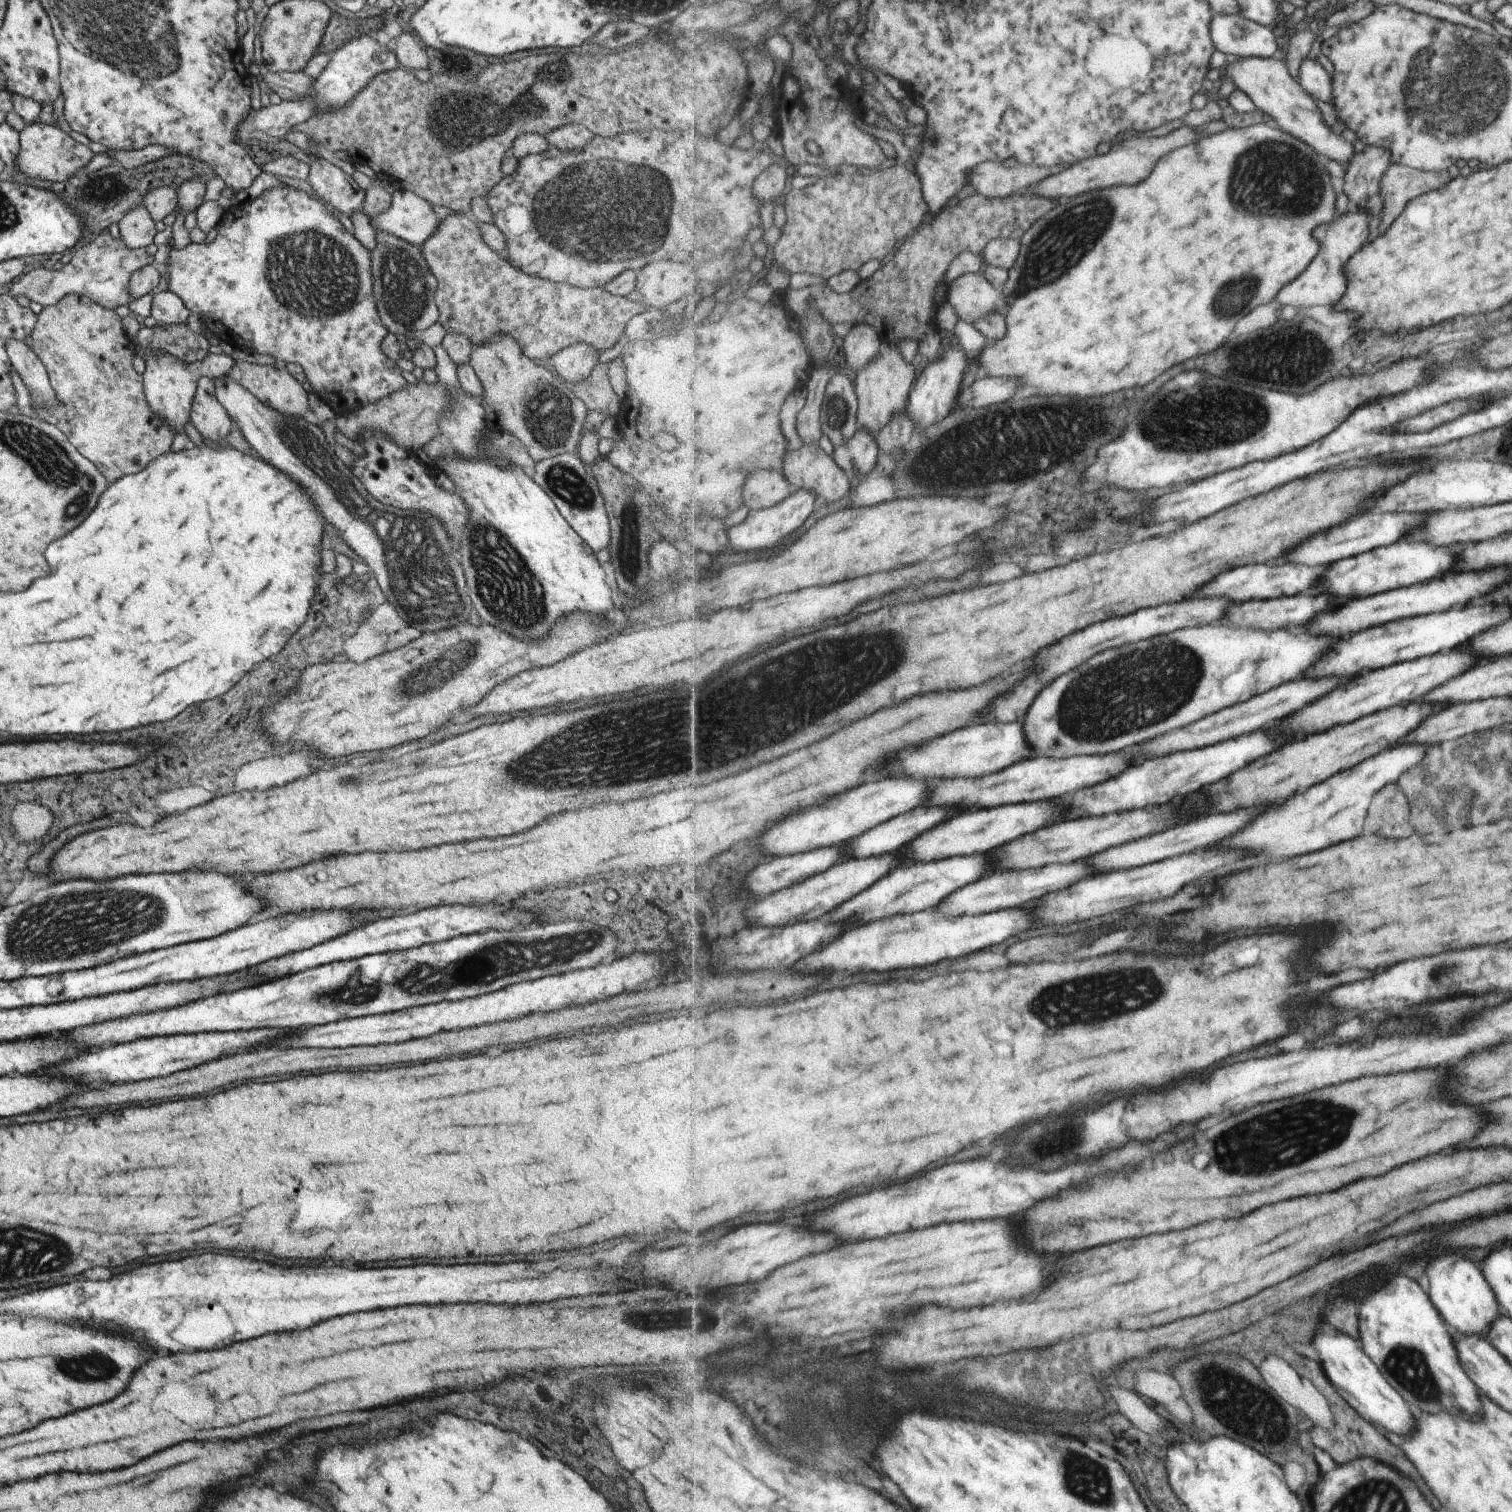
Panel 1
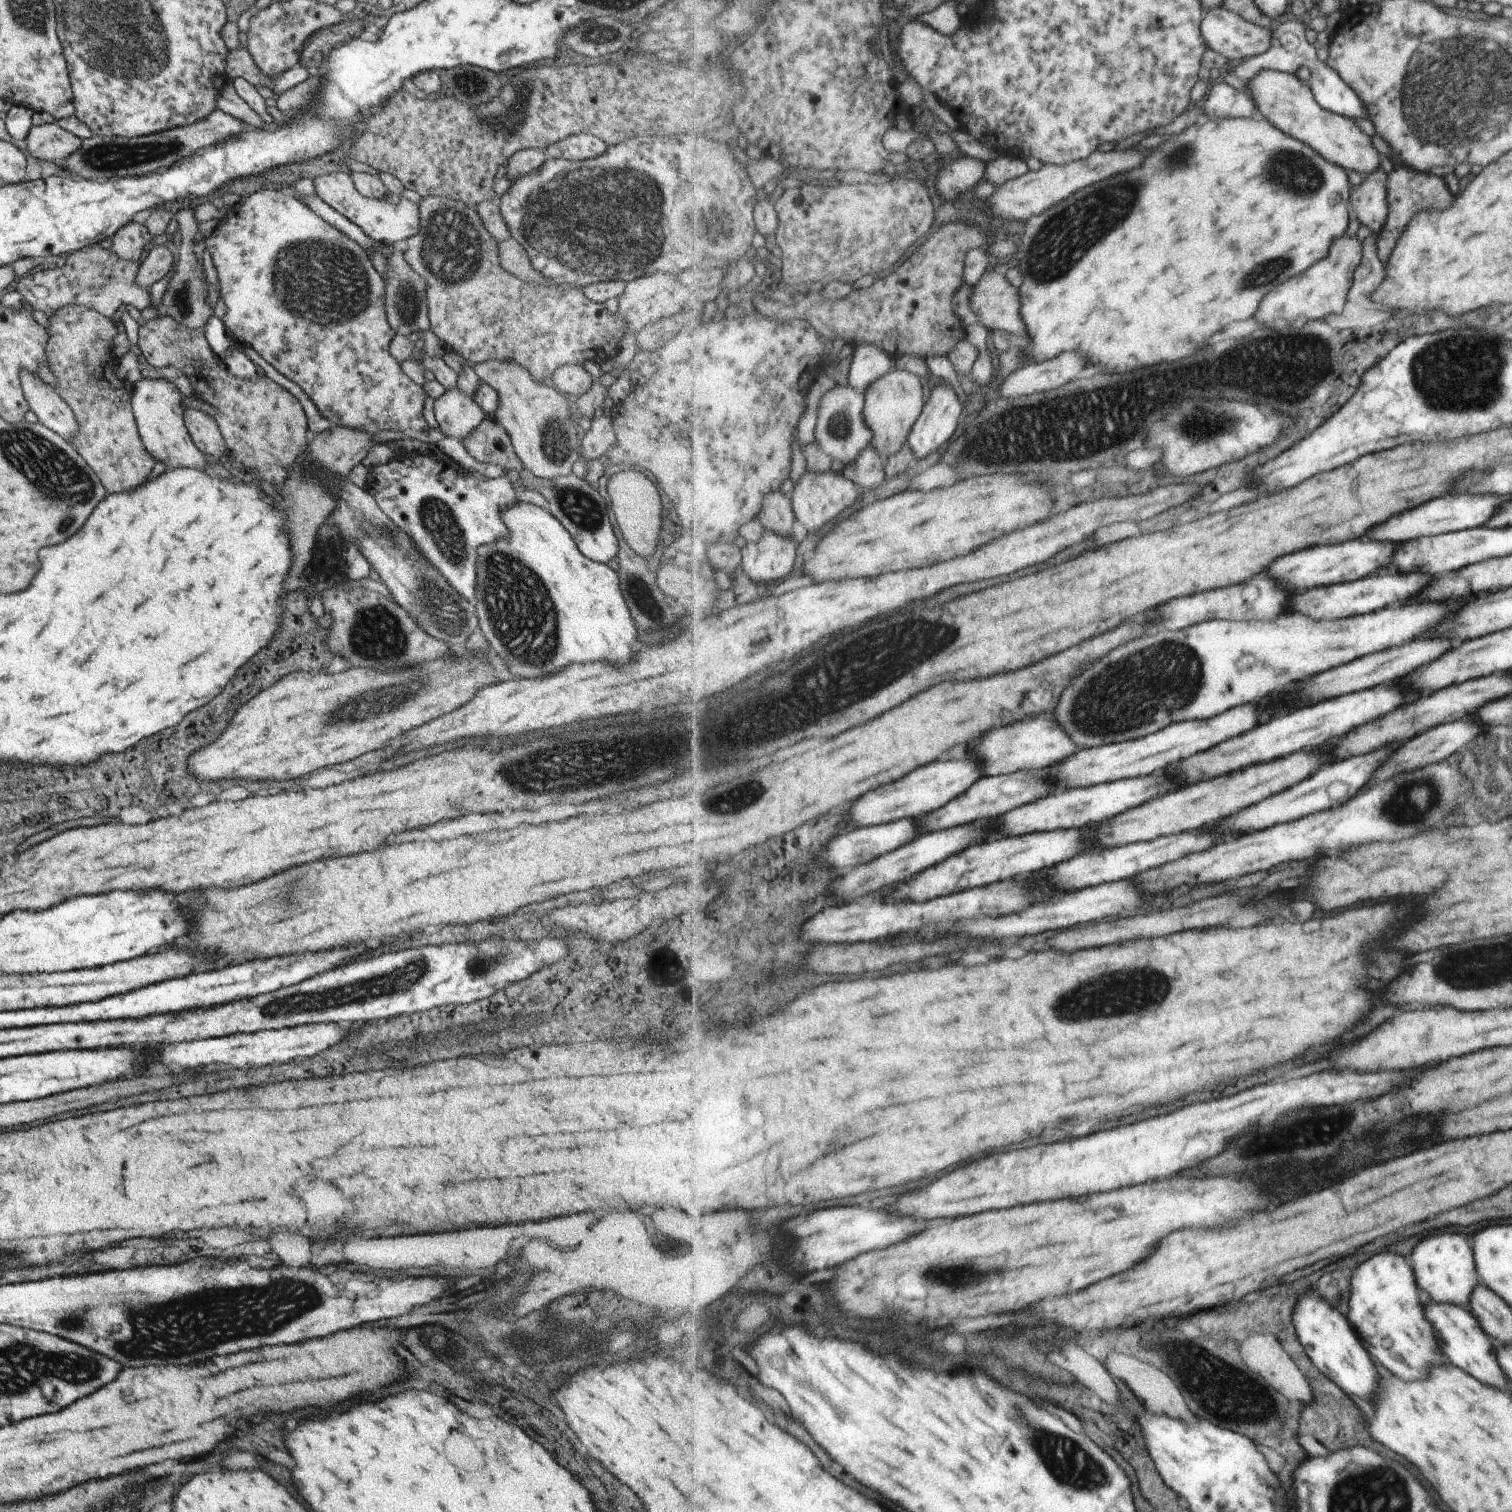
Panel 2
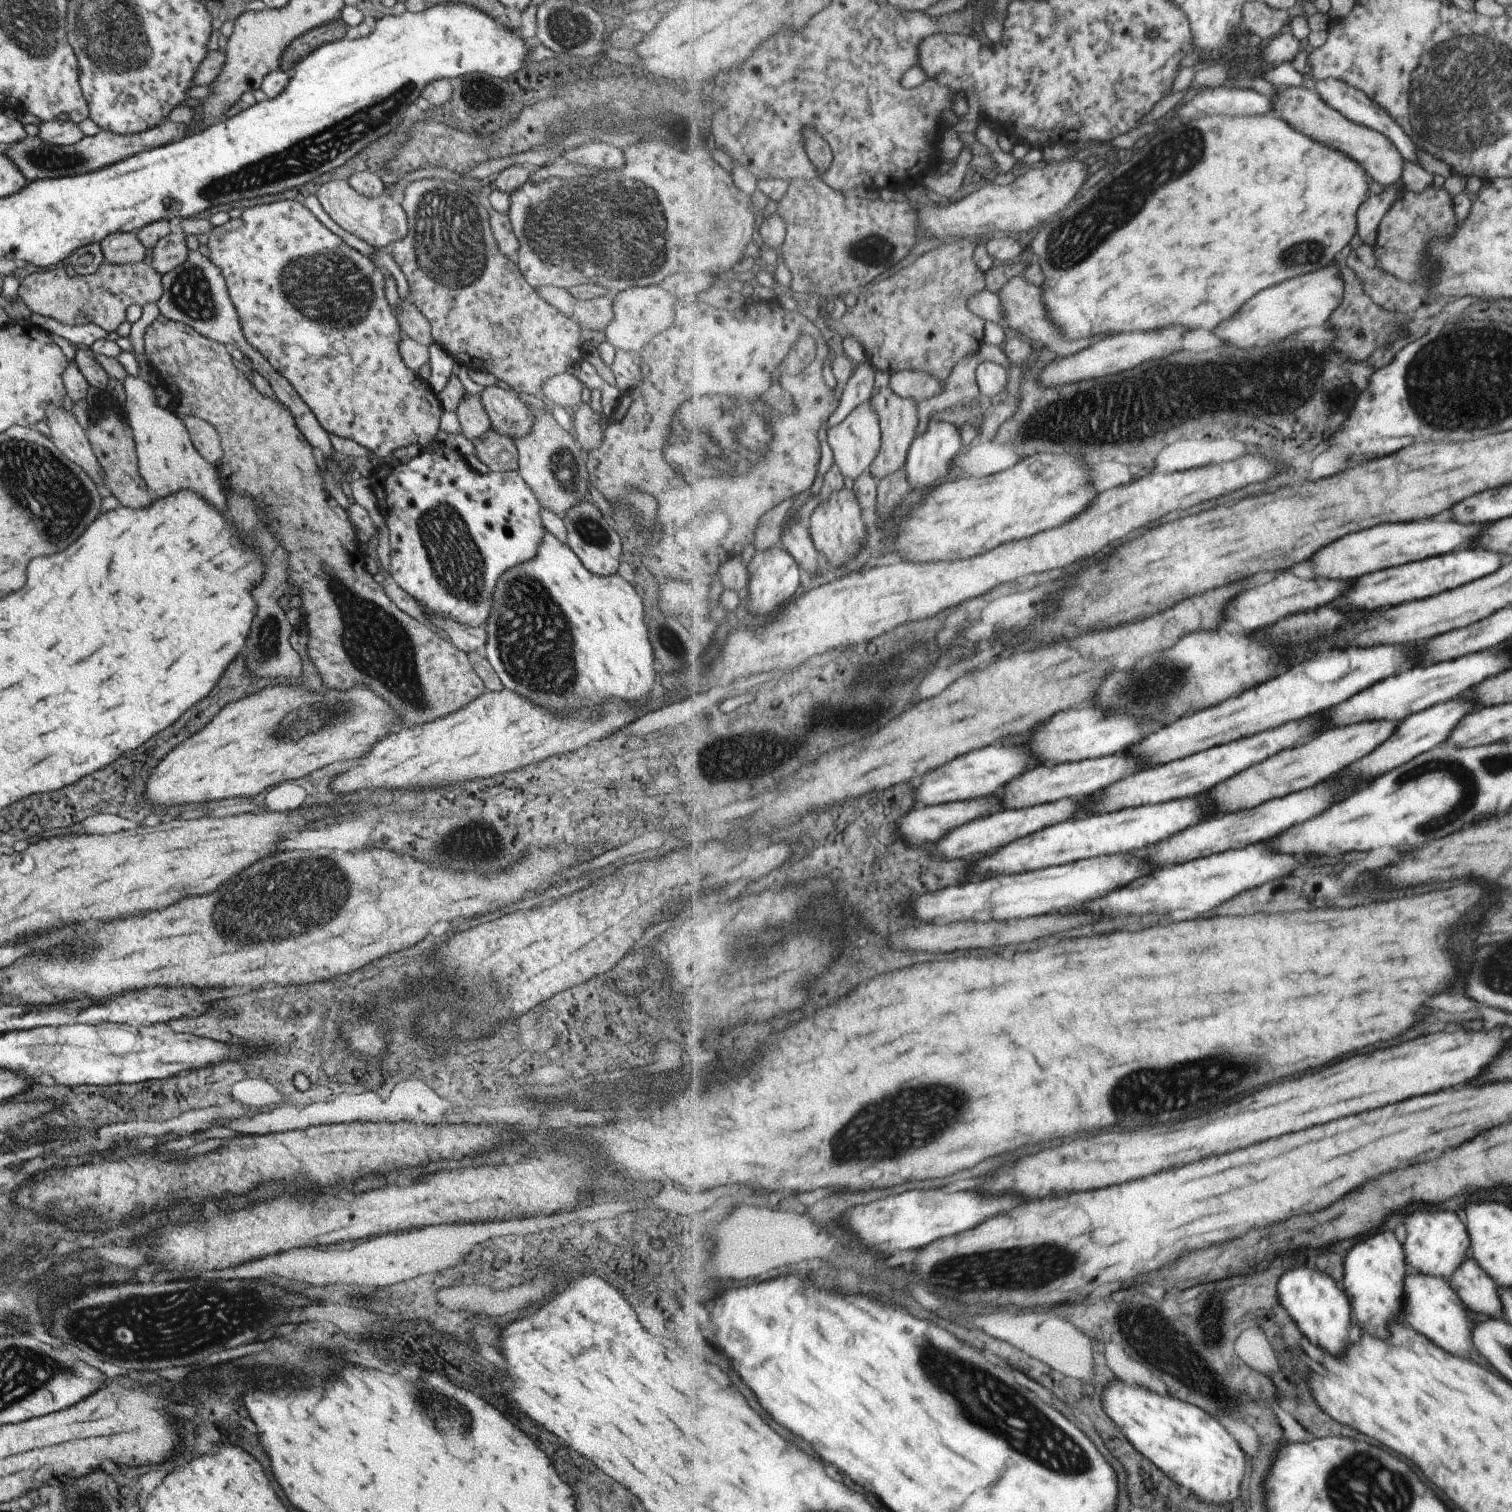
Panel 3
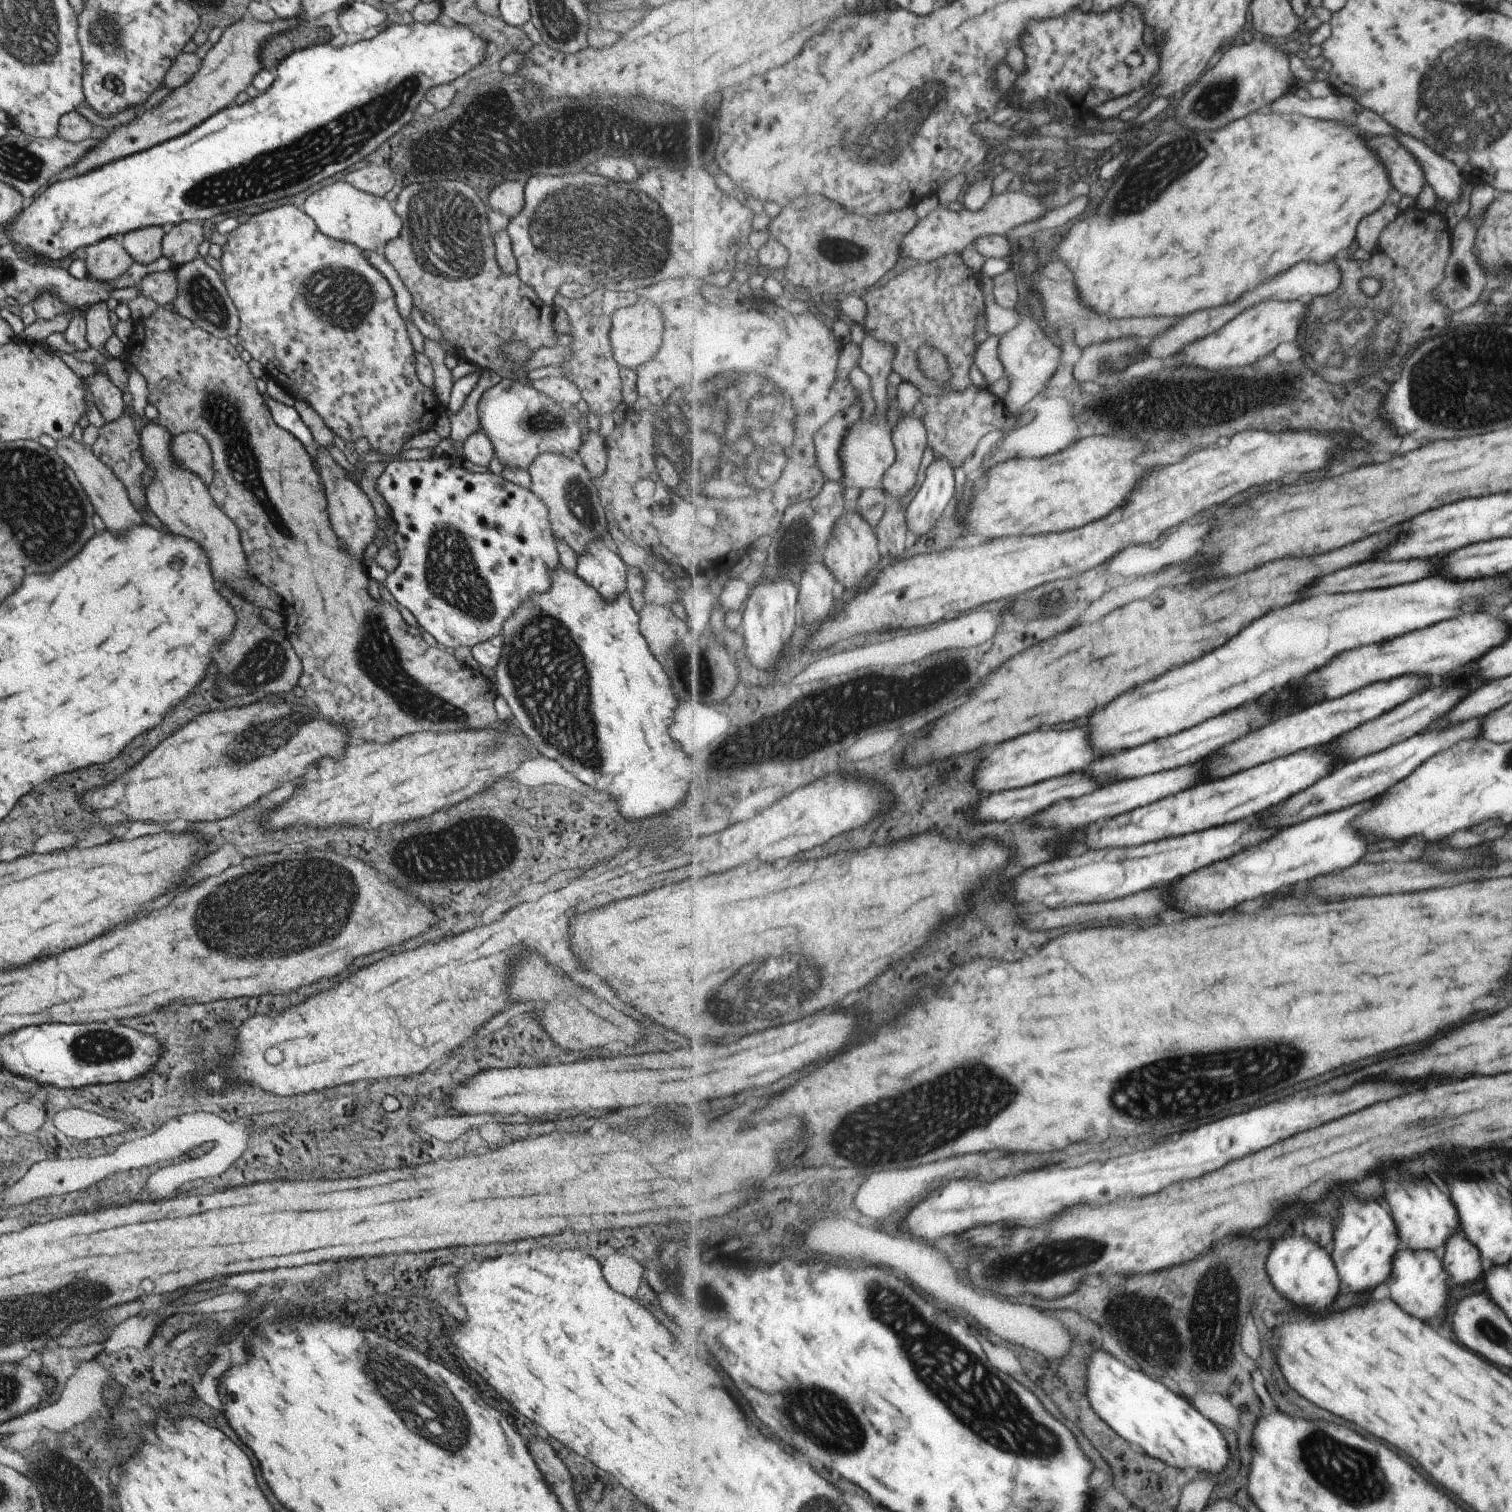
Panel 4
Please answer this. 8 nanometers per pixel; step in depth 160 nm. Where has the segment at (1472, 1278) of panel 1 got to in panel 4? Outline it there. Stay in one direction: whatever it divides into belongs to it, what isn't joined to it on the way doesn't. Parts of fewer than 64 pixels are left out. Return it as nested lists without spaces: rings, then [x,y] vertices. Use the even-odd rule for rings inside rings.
[[[1391,1172],[1389,1178],[1385,1180],[1383,1188],[1385,1188],[1385,1200],[1393,1212],[1393,1220],[1397,1220],[1397,1228],[1401,1228],[1403,1248],[1413,1251],[1435,1251],[1435,1248],[1439,1248],[1439,1246],[1444,1248],[1445,1240],[1455,1233],[1455,1226],[1460,1222],[1457,1222],[1457,1212],[1455,1212],[1453,1204],[1449,1202],[1449,1198],[1443,1192],[1437,1190],[1437,1186],[1423,1184],[1419,1180],[1411,1180],[1409,1176],[1399,1178],[1399,1172]]]

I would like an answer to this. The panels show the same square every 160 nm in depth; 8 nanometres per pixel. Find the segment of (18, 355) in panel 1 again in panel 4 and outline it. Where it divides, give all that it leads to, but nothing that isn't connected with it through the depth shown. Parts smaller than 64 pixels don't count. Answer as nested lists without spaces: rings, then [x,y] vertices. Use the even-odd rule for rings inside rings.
[[[69,436],[56,442],[53,450],[69,466],[107,530],[125,530],[127,526],[143,523],[140,514],[128,499],[123,483],[91,454],[90,448],[85,448],[82,442],[73,442]]]

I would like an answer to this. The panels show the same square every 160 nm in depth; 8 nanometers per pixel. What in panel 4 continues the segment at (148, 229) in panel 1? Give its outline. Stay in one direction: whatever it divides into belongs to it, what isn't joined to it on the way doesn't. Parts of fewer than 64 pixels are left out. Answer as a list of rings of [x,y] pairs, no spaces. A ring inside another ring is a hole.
[[[112,237],[99,240],[85,248],[83,257],[86,276],[99,283],[116,280],[131,264],[131,256]]]

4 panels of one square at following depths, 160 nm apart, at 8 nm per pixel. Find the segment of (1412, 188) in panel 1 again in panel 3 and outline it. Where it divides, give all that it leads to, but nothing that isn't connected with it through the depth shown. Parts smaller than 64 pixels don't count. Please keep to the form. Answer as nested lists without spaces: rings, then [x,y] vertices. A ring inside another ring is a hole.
[[[1430,185],[1419,194],[1403,189],[1396,193],[1396,199],[1385,216],[1379,221],[1372,251],[1377,260],[1378,268],[1397,277],[1399,281],[1411,283],[1421,280],[1423,272],[1430,273],[1435,267],[1431,262],[1423,260],[1423,248],[1430,243],[1437,234],[1449,234],[1455,226],[1451,198],[1441,188]]]

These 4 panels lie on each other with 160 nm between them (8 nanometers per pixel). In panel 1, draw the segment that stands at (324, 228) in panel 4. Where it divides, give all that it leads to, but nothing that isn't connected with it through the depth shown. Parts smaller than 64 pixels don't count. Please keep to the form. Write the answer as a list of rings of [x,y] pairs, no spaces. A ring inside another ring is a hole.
[[[321,157],[308,164],[307,182],[320,198],[348,217],[365,210],[363,190],[351,176]],[[396,189],[389,206],[368,221],[374,232],[387,232],[419,247],[439,224],[431,207],[431,203],[413,192]]]

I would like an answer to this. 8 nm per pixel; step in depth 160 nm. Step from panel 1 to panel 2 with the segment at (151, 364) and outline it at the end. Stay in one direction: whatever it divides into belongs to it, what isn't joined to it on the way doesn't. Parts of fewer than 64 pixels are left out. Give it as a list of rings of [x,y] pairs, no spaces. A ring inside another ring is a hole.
[[[140,378],[131,384],[132,392],[130,408],[135,420],[136,433],[141,440],[141,448],[149,454],[149,458],[161,461],[166,470],[175,468],[195,468],[207,470],[209,463],[191,441],[183,424],[184,409],[181,406],[181,394],[167,380]]]

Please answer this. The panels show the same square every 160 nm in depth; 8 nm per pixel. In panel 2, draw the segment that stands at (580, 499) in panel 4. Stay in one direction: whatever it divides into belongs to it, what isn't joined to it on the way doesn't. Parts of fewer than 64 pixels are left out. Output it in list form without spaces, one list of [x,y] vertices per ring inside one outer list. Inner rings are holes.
[[[489,360],[472,368],[479,381],[497,392],[498,404],[491,417],[507,434],[526,476],[551,480],[556,474],[571,473],[580,450],[577,426],[573,424],[576,412],[572,400],[556,391],[551,384],[545,384],[545,381],[533,382],[519,364]]]

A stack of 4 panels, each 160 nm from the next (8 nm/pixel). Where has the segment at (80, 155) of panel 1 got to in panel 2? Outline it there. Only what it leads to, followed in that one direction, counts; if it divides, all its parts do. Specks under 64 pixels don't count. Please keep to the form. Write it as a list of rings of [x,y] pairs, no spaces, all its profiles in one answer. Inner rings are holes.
[[[55,122],[31,126],[25,136],[25,148],[33,158],[61,162],[81,144],[81,140],[65,132]]]

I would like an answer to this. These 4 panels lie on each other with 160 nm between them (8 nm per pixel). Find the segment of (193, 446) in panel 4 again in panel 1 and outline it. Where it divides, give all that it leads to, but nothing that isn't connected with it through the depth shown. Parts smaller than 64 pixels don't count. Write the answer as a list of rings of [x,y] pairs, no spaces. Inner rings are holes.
[[[201,376],[197,379],[195,392],[192,398],[189,422],[205,440],[213,444],[224,443],[224,437],[231,428],[230,416],[217,402],[214,386],[210,376]]]

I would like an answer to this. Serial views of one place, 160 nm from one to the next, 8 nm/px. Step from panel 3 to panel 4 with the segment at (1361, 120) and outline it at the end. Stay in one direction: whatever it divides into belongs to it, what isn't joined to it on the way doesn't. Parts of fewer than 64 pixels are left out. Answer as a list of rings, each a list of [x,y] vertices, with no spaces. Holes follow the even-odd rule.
[[[1405,134],[1394,137],[1413,154],[1421,169],[1424,170],[1427,184],[1435,193],[1435,200],[1444,201],[1447,206],[1458,201],[1460,186],[1464,183],[1460,171],[1439,153],[1433,151],[1426,143]]]

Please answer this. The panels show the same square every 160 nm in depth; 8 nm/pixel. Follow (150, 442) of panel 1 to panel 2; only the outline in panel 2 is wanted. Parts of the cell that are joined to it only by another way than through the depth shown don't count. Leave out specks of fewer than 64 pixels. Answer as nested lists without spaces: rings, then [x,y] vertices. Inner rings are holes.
[[[63,306],[59,308],[59,312],[53,312],[53,316],[49,316],[47,320],[49,320],[49,326],[46,332],[49,338],[47,338],[46,355],[50,370],[55,377],[54,390],[71,408],[77,424],[73,449],[97,476],[98,482],[106,493],[127,491],[145,483],[156,461],[149,458],[149,454],[141,448],[141,440],[136,433],[135,420],[130,408],[131,385],[114,375],[114,367],[119,359],[111,352],[111,346],[113,346],[111,340],[117,332],[110,318],[105,318],[99,312],[85,306]]]

